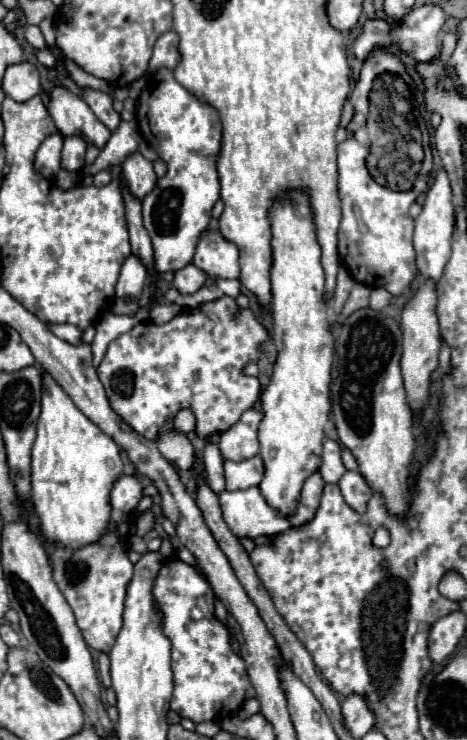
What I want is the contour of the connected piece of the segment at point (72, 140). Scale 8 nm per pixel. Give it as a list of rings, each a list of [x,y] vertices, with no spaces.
[[[67,136],[63,144],[61,166],[77,172],[85,164],[85,150],[87,150],[87,142],[81,136]]]

